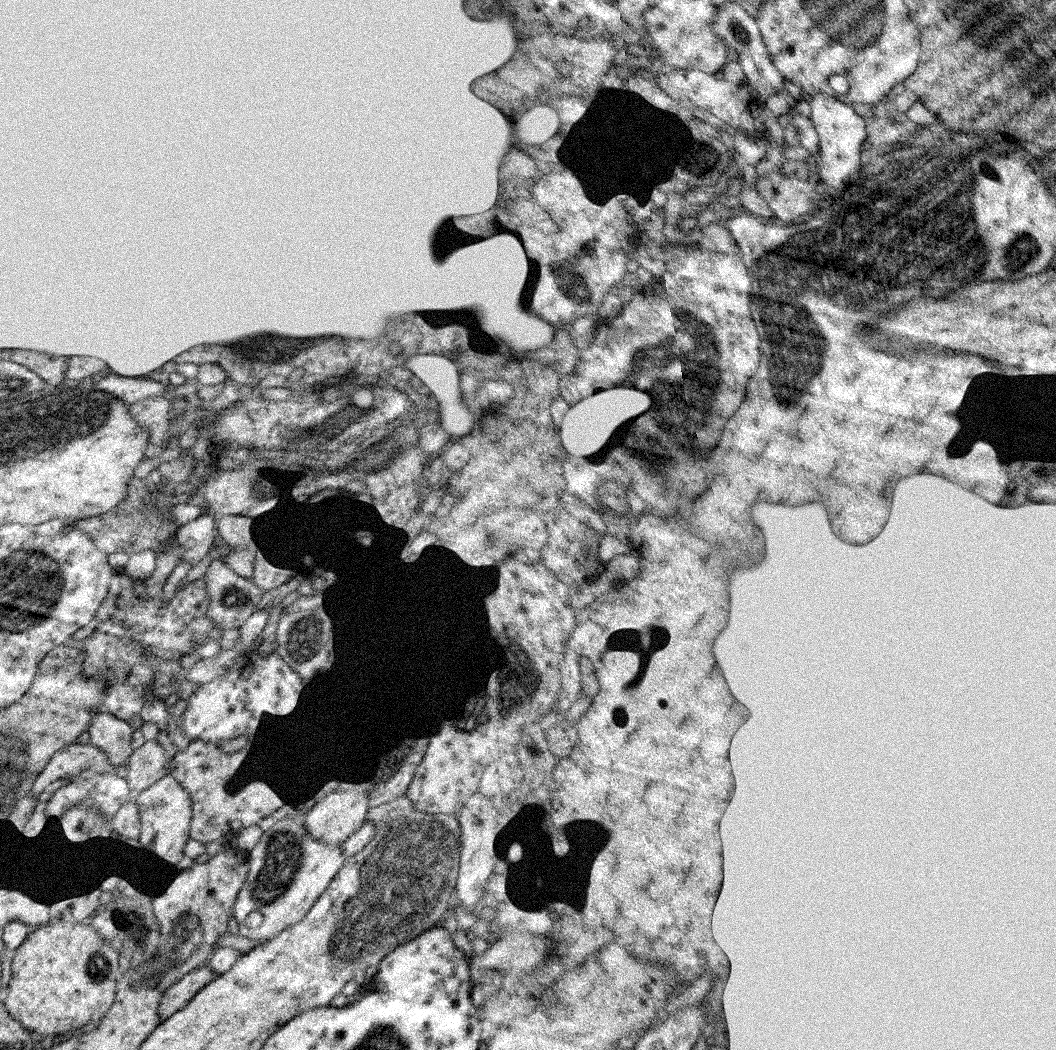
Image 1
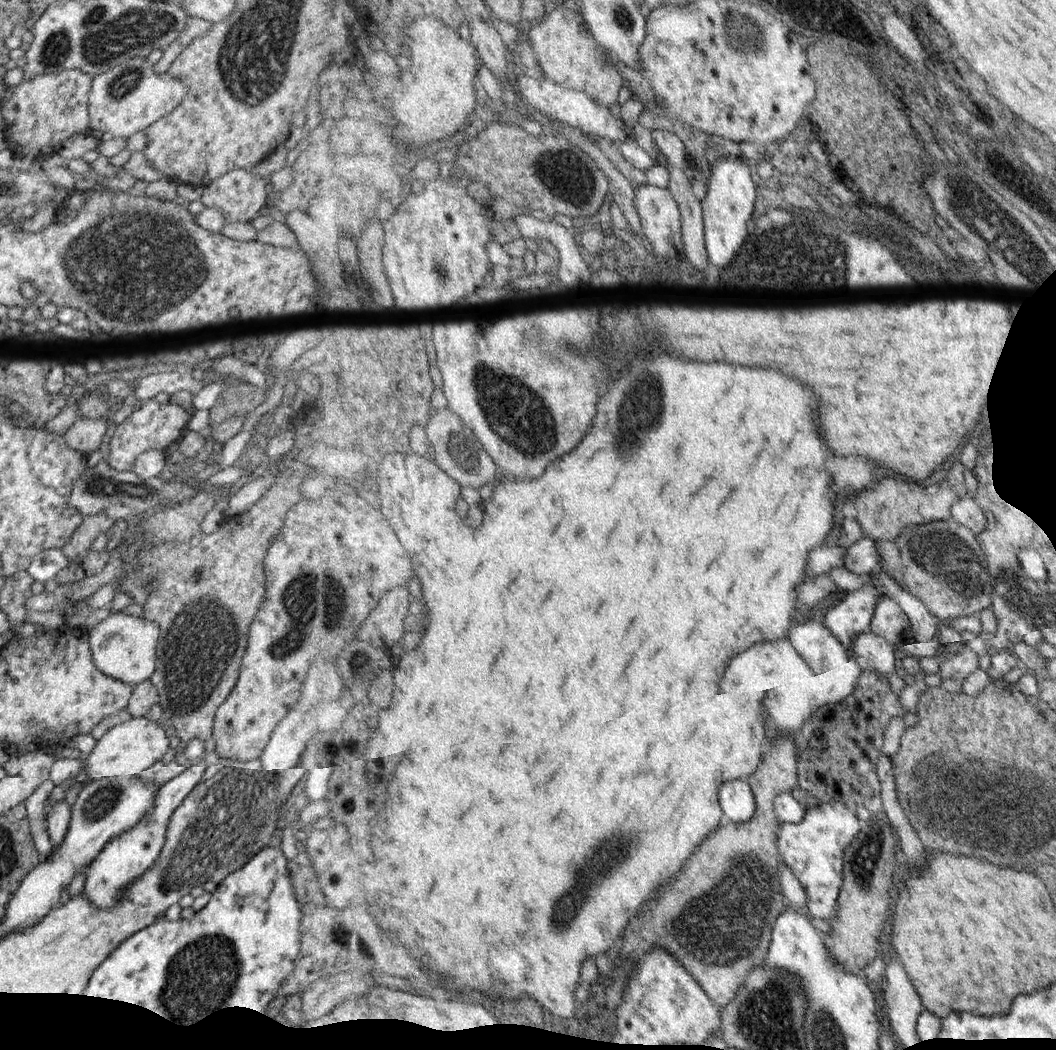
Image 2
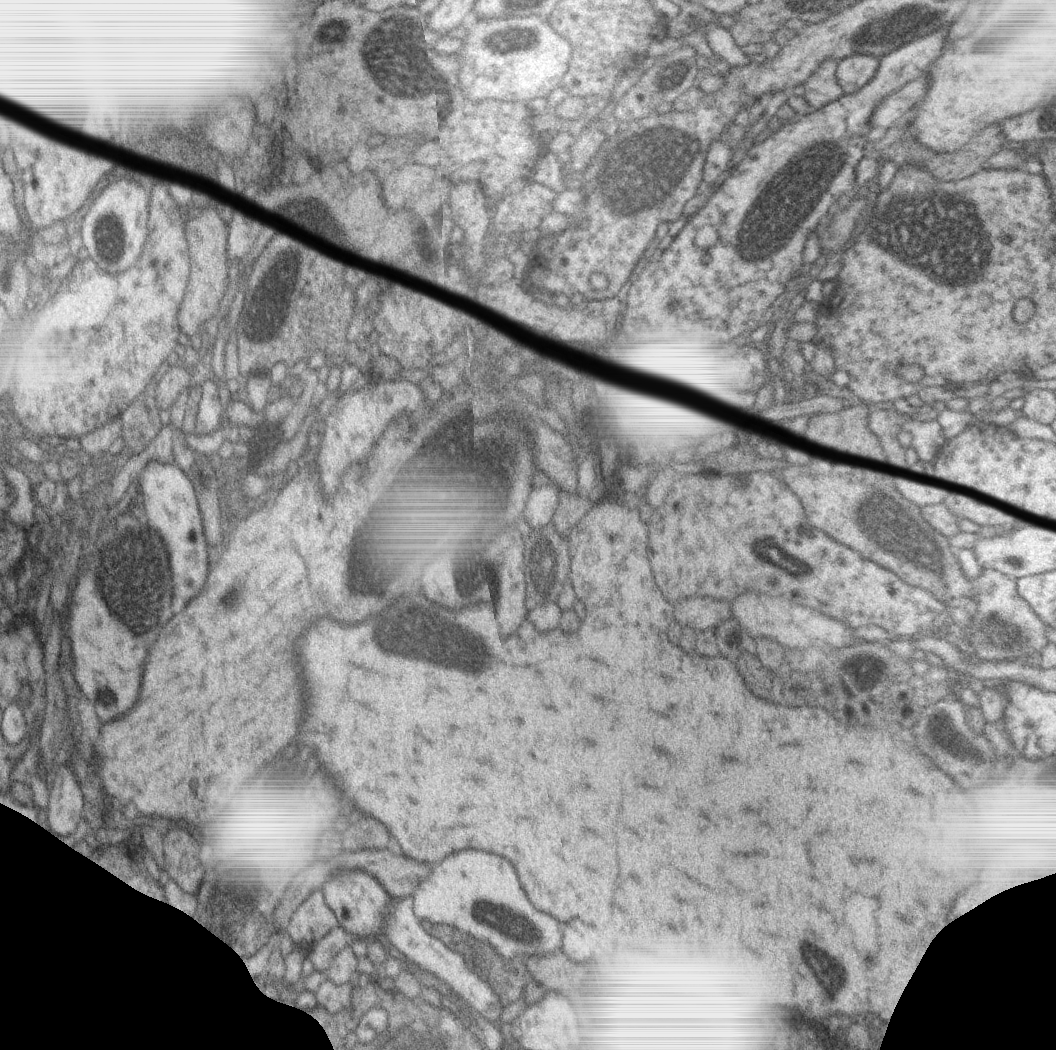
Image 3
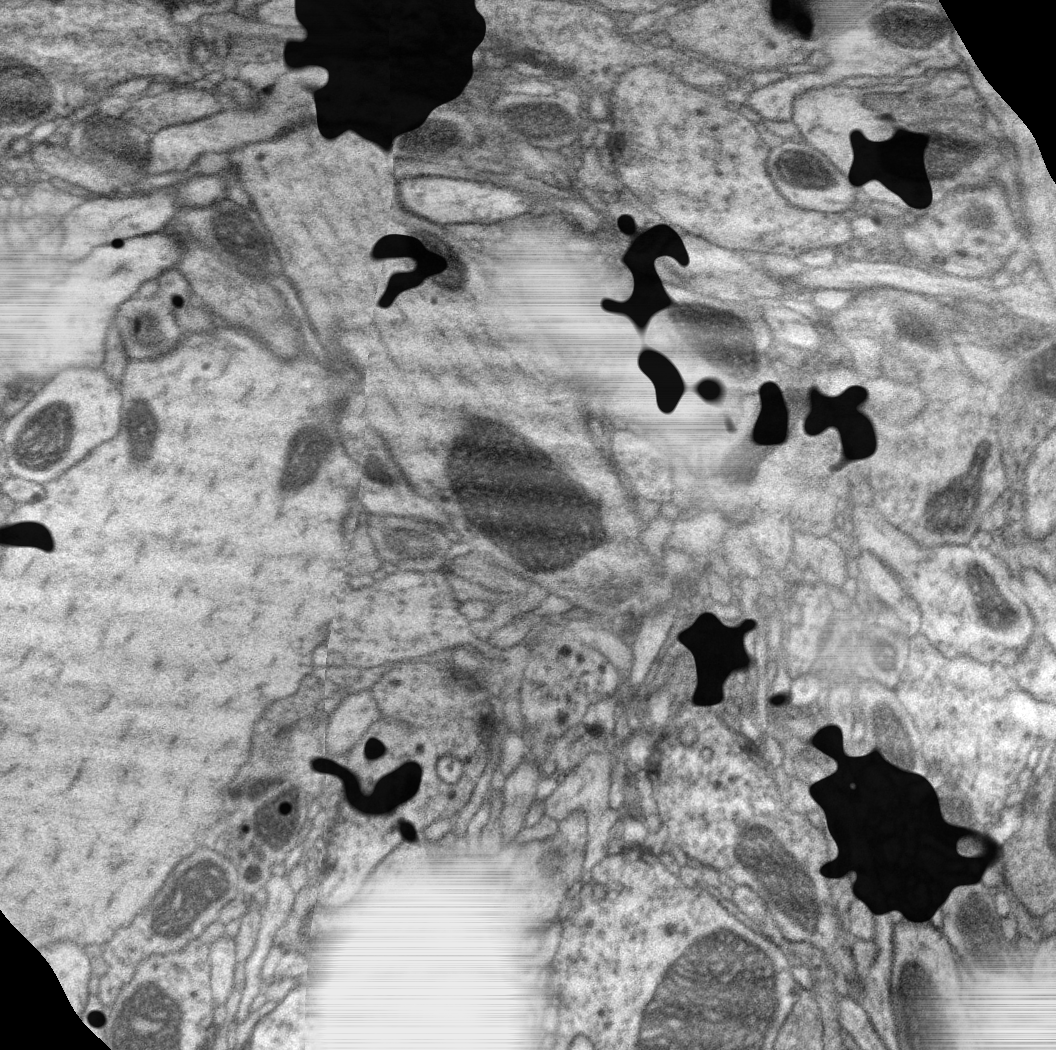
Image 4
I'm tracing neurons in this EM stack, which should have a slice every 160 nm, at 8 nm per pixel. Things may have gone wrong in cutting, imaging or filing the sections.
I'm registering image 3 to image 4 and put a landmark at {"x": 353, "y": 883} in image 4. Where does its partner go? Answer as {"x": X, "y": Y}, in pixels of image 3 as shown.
{"x": 891, "y": 583}

